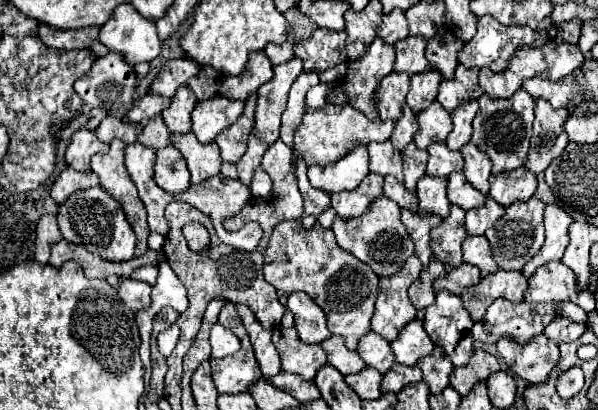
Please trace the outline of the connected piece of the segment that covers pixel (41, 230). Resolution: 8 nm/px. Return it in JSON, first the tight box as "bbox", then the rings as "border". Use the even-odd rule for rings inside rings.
{"bbox":[36,214,62,264],"border":[[[54,214],[42,216],[38,220],[38,228],[36,228],[36,260],[40,264],[48,264],[50,248],[52,248],[52,244],[56,244],[60,240],[62,240],[62,234],[60,234],[56,216]]]}

